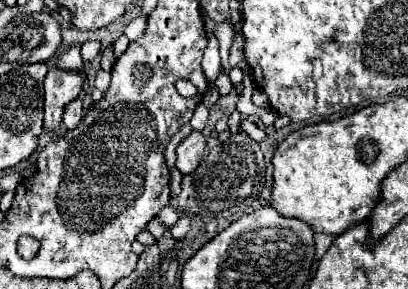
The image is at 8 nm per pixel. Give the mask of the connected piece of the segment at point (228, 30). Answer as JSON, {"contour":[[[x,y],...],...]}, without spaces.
{"contour":[[[220,24],[216,28],[216,36],[220,40],[220,56],[222,56],[222,68],[228,72],[230,64],[228,64],[228,50],[232,46],[232,38],[234,38],[234,30],[230,24]]]}

